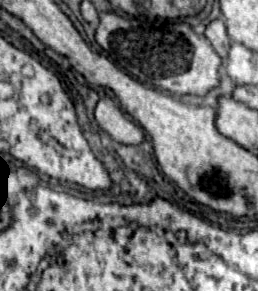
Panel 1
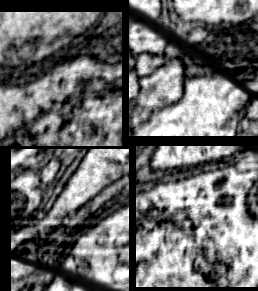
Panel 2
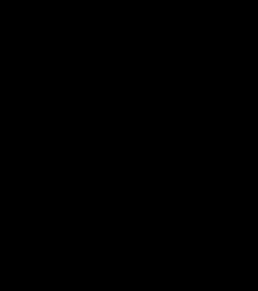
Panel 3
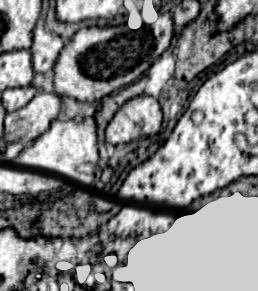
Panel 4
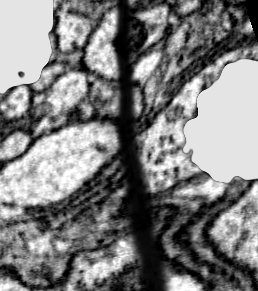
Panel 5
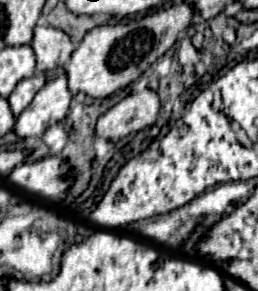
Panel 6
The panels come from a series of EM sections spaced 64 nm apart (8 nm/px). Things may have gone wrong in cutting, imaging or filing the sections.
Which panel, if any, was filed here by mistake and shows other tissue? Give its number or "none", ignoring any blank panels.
none

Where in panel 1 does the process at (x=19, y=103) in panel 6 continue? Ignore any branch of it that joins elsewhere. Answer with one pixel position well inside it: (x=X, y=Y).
(x=248, y=95)

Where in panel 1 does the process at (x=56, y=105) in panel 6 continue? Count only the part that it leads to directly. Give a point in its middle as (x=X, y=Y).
(x=241, y=125)

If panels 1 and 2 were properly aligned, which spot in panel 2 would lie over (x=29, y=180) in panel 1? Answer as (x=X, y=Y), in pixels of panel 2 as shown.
(x=241, y=159)

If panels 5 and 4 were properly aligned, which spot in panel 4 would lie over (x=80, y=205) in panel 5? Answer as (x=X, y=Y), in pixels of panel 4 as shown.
(x=68, y=194)

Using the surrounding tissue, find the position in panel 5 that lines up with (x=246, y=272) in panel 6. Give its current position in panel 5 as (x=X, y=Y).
(x=234, y=265)

